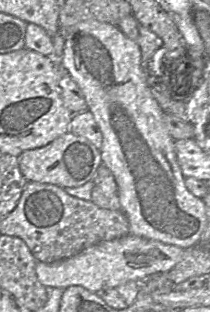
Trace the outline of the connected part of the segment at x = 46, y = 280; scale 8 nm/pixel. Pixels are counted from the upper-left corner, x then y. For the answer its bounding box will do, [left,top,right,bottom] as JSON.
[36,234,184,292]

